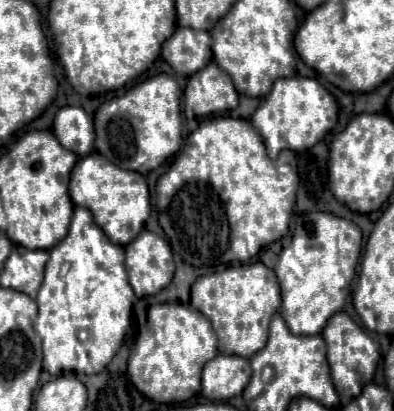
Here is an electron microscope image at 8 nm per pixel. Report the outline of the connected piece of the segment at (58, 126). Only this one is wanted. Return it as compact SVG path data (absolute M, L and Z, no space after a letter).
M64 106L54 116L52 132L66 150L78 156L92 152L92 116L78 106Z

